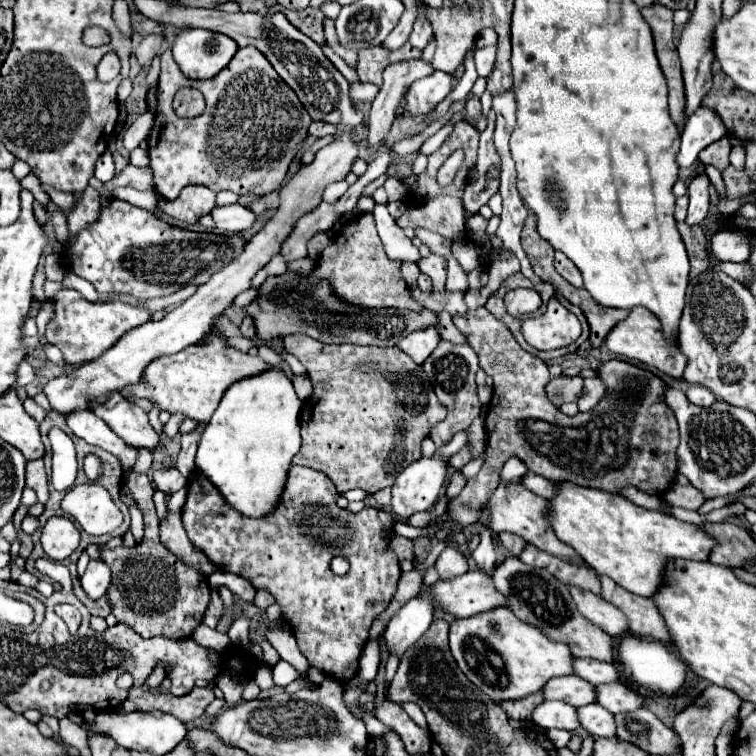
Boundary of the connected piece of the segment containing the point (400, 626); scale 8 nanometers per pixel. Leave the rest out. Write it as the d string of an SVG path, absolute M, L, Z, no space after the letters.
M419 597L409 599L407 605L403 605L395 613L395 617L389 621L383 633L387 653L397 655L397 659L401 659L405 651L411 647L411 643L417 643L419 637L429 629L431 621L433 607Z

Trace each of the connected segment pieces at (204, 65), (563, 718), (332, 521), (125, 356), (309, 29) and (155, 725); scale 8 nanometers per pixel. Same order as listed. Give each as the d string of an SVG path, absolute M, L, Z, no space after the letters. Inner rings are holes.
M185 29L173 45L173 59L189 79L211 79L233 59L237 43L207 29Z
M543 701L535 707L531 721L543 729L567 729L573 731L579 727L579 719L575 719L575 707L563 701Z
M291 467L287 483L277 507L271 515L253 519L235 511L217 487L195 469L187 479L187 499L183 505L183 525L189 539L201 547L201 551L221 571L235 573L247 579L255 589L269 591L281 605L281 617L293 627L293 635L307 661L319 667L333 679L347 681L357 673L359 655L367 643L371 623L385 611L395 595L401 567L395 551L391 551L391 533L397 523L389 511L365 507L359 513L351 513L337 505L337 489L327 475L309 467ZM333 557L345 557L351 563L347 575L335 575L331 571Z
M341 133L339 137L335 137L335 141L327 147L323 147L311 165L303 165L299 169L299 173L281 189L281 203L279 209L275 213L275 217L271 221L267 221L267 225L251 237L251 241L247 243L245 251L231 261L227 267L223 267L221 271L217 271L205 285L199 285L197 293L193 297L189 297L185 303L181 303L177 309L169 311L161 321L147 321L131 331L127 331L111 349L107 349L101 357L85 363L83 367L79 367L77 371L73 371L71 375L63 375L57 379L51 379L45 387L43 393L47 395L51 407L57 413L67 413L73 409L89 409L91 401L99 401L105 399L111 391L117 391L119 387L123 387L123 383L137 383L141 379L143 367L147 367L147 363L159 355L171 355L177 353L181 349L185 349L191 343L201 341L217 323L217 319L223 315L223 311L233 303L233 299L249 289L249 281L251 277L269 263L269 259L279 253L283 239L293 231L297 219L311 211L313 207L319 205L321 201L321 193L323 189L333 183L333 181L341 181L345 179L345 175L351 171L351 163L359 157L357 151L357 143L355 137L351 133Z
M307 7L303 11L287 11L287 19L305 35L309 35L313 41L317 41L319 45L325 43L323 37L323 19L325 15L321 13L321 9L313 9Z
M105 711L105 713L97 713L97 719L93 723L93 731L111 735L125 749L147 751L153 755L165 755L187 735L189 729L187 729L187 725L179 723L179 719L175 719L167 713L135 711L135 713L127 713L127 715L117 715L113 711Z

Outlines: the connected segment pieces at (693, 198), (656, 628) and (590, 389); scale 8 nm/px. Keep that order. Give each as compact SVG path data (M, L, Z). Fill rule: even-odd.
M701 173L697 177L691 179L689 183L689 213L687 213L687 223L689 225L697 225L701 223L705 217L707 217L707 211L709 211L709 177L707 173Z
M601 575L599 579L601 579L601 597L605 601L613 603L619 611L623 611L623 615L629 621L629 631L633 635L653 637L663 643L671 641L667 627L663 623L663 617L659 615L659 611L651 599L625 591L607 575Z
M587 377L583 381L585 381L583 393L577 399L577 405L579 405L579 411L589 411L591 407L595 407L595 403L599 403L599 399L605 395L607 389L603 387L603 381L597 377Z

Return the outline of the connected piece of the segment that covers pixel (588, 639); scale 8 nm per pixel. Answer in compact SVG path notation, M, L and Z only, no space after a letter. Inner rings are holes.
M507 557L503 563L497 565L491 579L495 583L495 589L507 599L507 607L513 611L517 619L537 627L551 641L561 641L569 645L575 657L591 657L609 663L613 661L611 635L595 627L577 611L567 587L559 579L555 579L549 571L539 567L527 567L517 557Z

